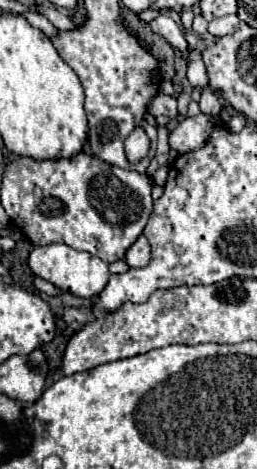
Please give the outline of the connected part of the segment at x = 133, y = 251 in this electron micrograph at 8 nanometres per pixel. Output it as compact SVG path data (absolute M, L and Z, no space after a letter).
M139 236L137 242L127 250L127 258L125 260L127 260L127 264L131 268L143 268L143 266L147 266L149 258L151 258L151 246L149 246L145 236Z

